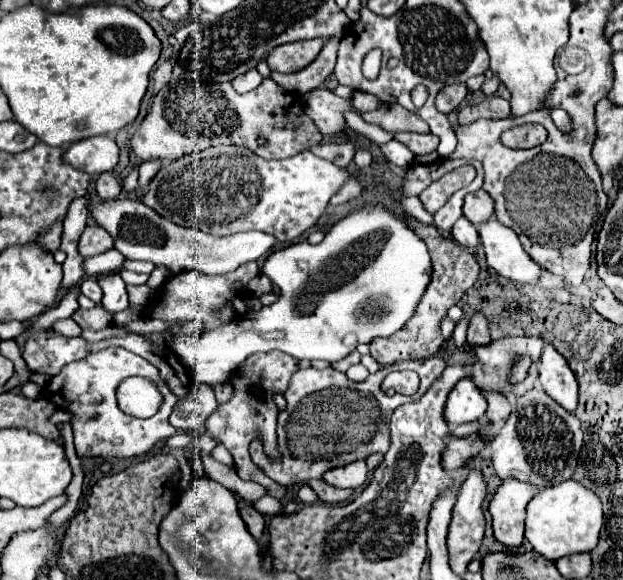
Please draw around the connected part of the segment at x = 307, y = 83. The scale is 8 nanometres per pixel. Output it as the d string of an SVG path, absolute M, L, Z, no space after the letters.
M331 38L307 68L303 68L301 72L289 72L289 74L273 72L271 78L293 94L305 94L309 90L315 90L333 74L335 60L337 60L337 46L339 46L339 40Z

